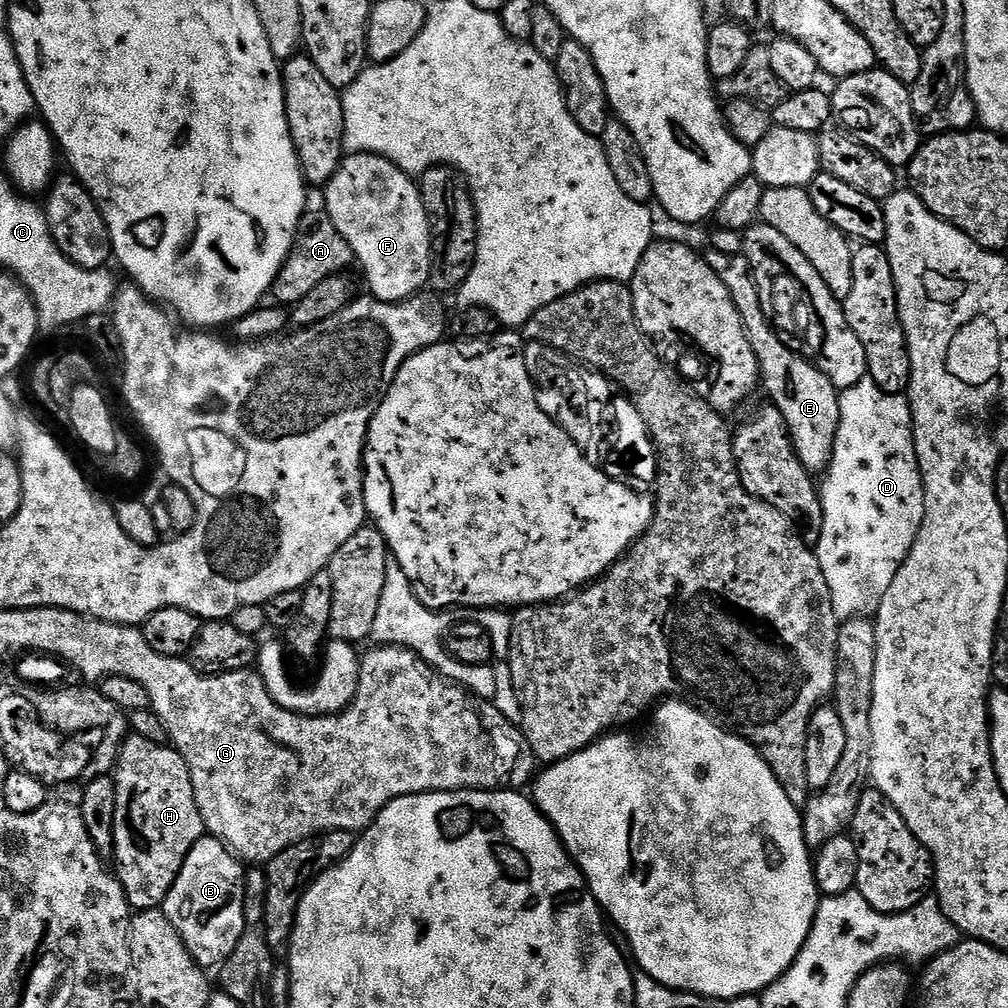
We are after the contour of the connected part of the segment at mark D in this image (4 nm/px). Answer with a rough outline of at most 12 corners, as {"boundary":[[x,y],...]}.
{"boundary":[[840,392],[814,551],[875,617],[924,521],[907,395]]}

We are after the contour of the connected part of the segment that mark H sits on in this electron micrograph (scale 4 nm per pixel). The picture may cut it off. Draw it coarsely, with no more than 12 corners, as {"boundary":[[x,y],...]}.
{"boundary":[[167,743],[116,759],[114,872],[156,910],[205,836],[194,782]]}

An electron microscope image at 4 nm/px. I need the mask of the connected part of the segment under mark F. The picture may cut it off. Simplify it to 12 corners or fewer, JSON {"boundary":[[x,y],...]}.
{"boundary":[[372,152],[341,159],[323,207],[375,299],[434,275],[419,183]]}

